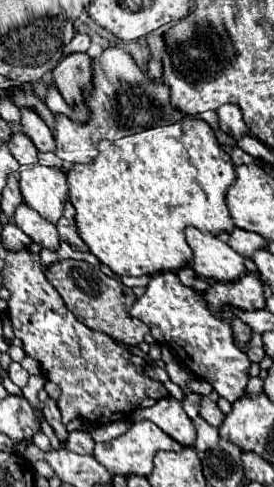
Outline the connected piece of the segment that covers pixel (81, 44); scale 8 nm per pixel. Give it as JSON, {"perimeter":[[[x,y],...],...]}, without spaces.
{"perimeter":[[[76,33],[76,37],[64,47],[64,55],[78,53],[78,51],[86,51],[88,47],[90,47],[90,37],[86,33]]]}

